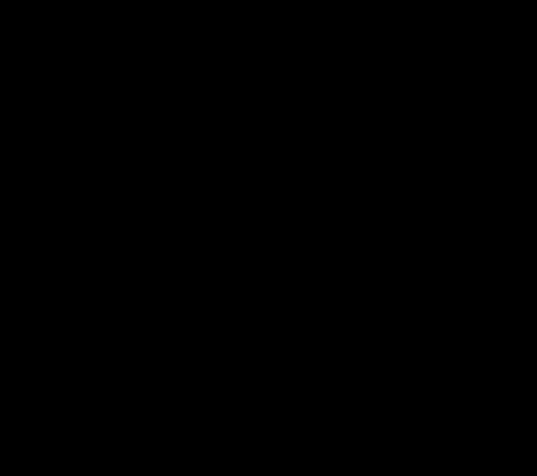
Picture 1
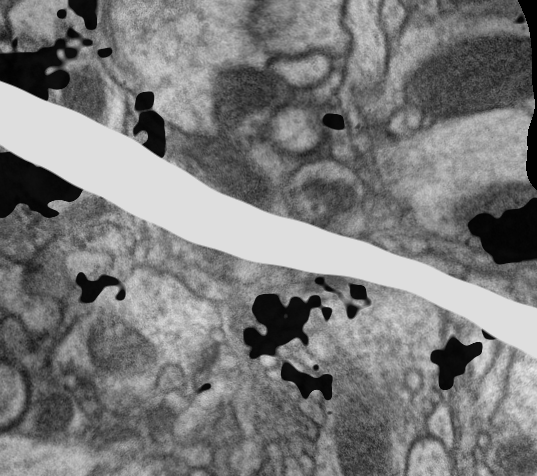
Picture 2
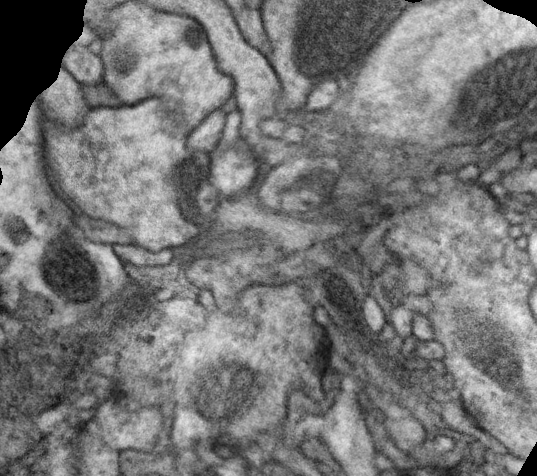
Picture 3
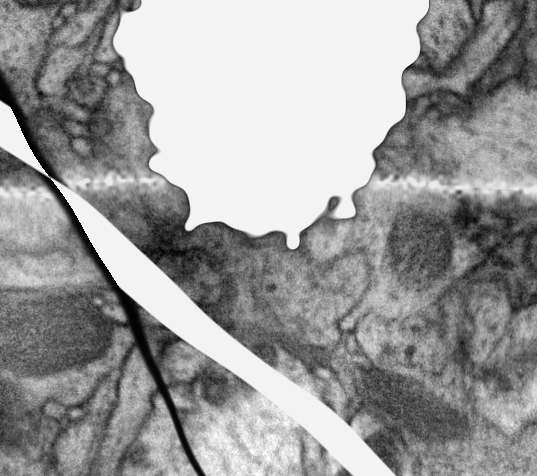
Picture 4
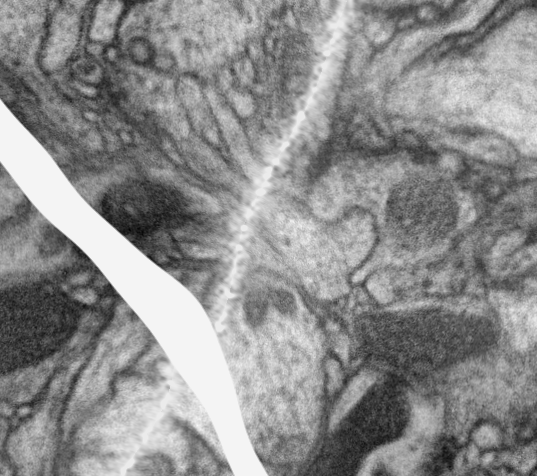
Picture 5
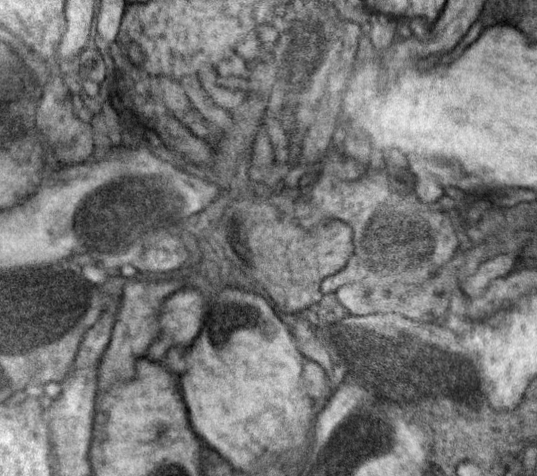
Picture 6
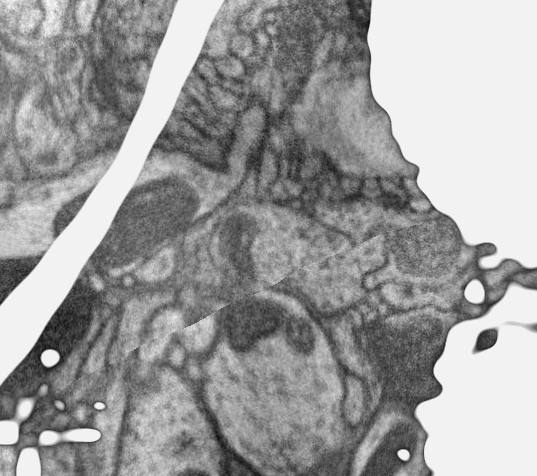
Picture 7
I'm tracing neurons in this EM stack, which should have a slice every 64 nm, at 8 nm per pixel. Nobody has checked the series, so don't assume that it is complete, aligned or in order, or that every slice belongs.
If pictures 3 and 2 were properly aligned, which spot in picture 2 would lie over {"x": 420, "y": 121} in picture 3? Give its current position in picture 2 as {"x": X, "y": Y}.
{"x": 446, "y": 199}

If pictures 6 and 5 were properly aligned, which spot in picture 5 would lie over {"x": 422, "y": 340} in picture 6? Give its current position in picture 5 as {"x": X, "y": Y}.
{"x": 441, "y": 312}

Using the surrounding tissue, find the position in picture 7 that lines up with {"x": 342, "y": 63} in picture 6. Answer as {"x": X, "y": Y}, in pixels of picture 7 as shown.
{"x": 329, "y": 74}

